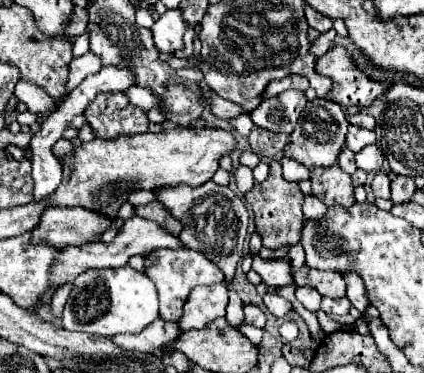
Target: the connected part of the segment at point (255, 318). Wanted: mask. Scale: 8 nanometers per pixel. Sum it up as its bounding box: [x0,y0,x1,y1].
[244,304,266,328]

